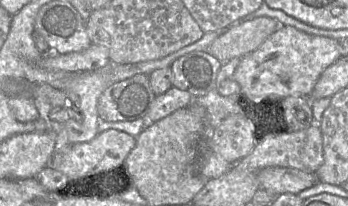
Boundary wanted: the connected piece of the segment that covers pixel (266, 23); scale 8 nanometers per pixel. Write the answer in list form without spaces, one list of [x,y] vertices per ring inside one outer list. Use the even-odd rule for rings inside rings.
[[[269,17],[241,21],[224,30],[209,48],[209,53],[221,63],[242,58],[256,50],[283,24]]]

